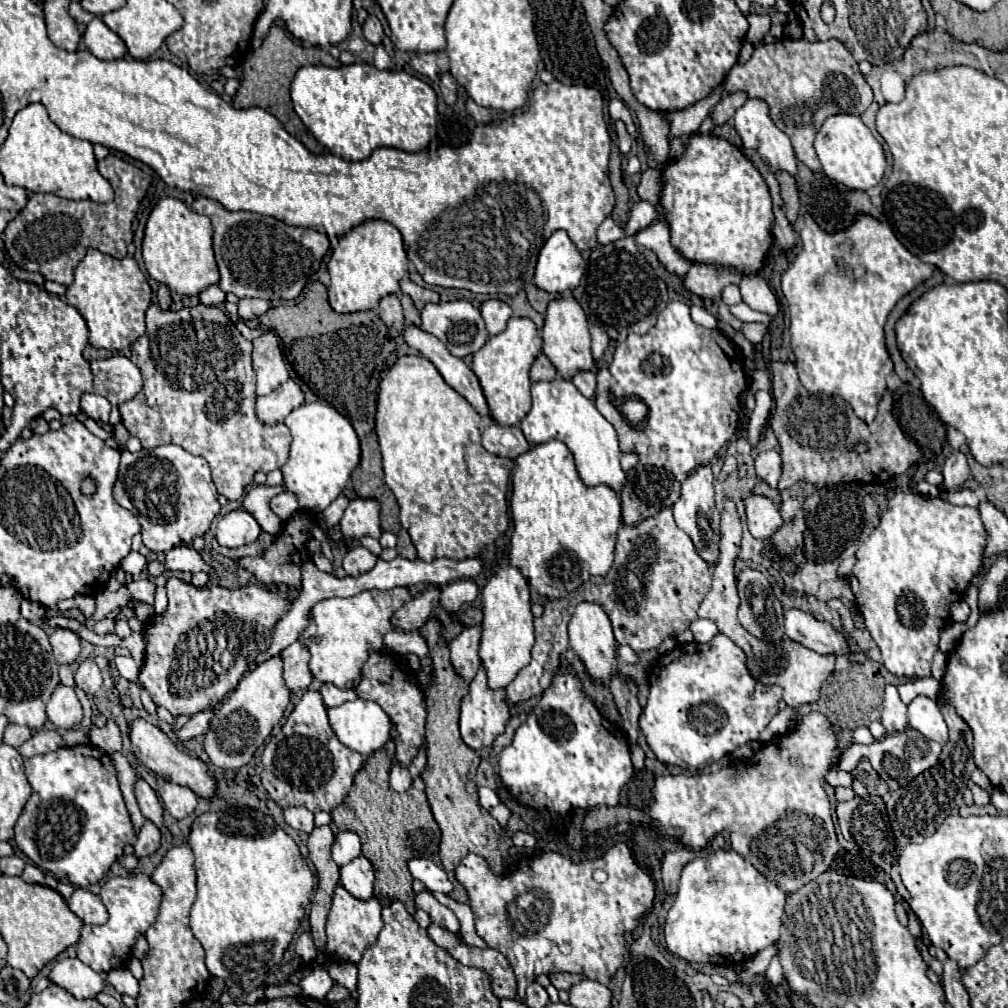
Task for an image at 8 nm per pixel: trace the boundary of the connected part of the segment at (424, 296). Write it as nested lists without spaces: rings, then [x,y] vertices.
[[[404,277],[404,279],[400,281],[400,287],[402,287],[402,293],[406,293],[406,295],[412,297],[416,309],[424,309],[426,303],[438,303],[438,301],[440,301],[440,297],[438,297],[436,291],[426,289],[426,287],[420,287],[420,285],[412,283],[408,277]]]

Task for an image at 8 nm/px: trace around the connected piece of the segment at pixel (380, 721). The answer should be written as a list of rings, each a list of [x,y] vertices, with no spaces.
[[[354,699],[328,709],[330,725],[338,739],[368,757],[390,739],[390,719],[374,703]]]

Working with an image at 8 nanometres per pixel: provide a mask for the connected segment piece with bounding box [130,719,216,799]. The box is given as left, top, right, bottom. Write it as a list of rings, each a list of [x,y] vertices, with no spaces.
[[[136,719],[130,723],[130,743],[136,759],[150,771],[162,775],[168,781],[174,781],[178,785],[190,787],[198,797],[202,799],[212,799],[216,795],[216,779],[208,773],[208,767],[202,759],[188,755],[184,749],[180,749],[166,733],[162,733],[156,725]]]

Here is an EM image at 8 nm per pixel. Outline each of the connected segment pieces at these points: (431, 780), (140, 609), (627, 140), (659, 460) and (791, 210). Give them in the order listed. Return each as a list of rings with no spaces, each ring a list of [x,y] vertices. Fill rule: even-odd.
[[[428,619],[422,627],[422,637],[426,639],[430,647],[430,655],[434,661],[434,681],[426,691],[426,743],[428,743],[428,765],[422,773],[422,779],[426,783],[426,795],[428,803],[432,807],[434,819],[440,825],[442,831],[442,843],[440,843],[440,859],[444,865],[444,871],[448,873],[450,881],[454,883],[454,891],[450,893],[452,899],[460,903],[468,903],[468,895],[464,893],[462,883],[454,877],[454,871],[458,863],[468,855],[476,853],[486,859],[494,875],[502,875],[502,859],[508,855],[508,849],[512,847],[512,839],[502,835],[500,823],[480,807],[478,795],[476,795],[476,769],[480,763],[480,755],[472,751],[460,737],[458,731],[458,715],[460,715],[460,701],[468,691],[468,683],[454,671],[450,663],[448,645],[440,637],[440,625],[436,619]]]
[[[138,603],[136,609],[134,609],[134,613],[136,613],[136,617],[138,617],[142,623],[146,623],[146,621],[152,621],[152,617],[154,617],[154,607],[148,605],[148,603]]]
[[[616,121],[616,133],[618,133],[618,139],[620,139],[620,151],[624,153],[624,155],[628,155],[628,151],[630,151],[630,145],[632,145],[632,135],[626,131],[626,127],[624,127],[624,123],[622,121]]]
[[[670,301],[666,309],[660,311],[658,323],[648,331],[648,335],[640,337],[636,333],[630,333],[628,339],[616,347],[612,365],[598,371],[596,407],[618,431],[622,451],[636,449],[642,455],[644,465],[662,465],[666,471],[684,479],[690,471],[710,461],[722,449],[722,445],[728,443],[728,439],[739,427],[741,397],[748,389],[748,381],[742,365],[730,359],[730,355],[720,345],[732,343],[718,329],[706,329],[694,323],[690,317],[690,307],[686,303]],[[630,395],[642,399],[648,405],[648,417],[640,429],[626,425],[612,399],[622,399]]]
[[[778,173],[780,189],[782,189],[782,199],[786,205],[786,217],[790,223],[796,221],[798,211],[800,211],[800,197],[798,197],[798,185],[796,179],[790,177],[790,173]]]

